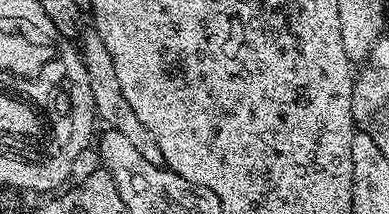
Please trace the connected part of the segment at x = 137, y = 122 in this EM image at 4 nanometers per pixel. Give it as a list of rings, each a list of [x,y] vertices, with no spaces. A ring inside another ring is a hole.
[[[94,27],[86,29],[79,34],[78,48],[84,59],[84,70],[88,76],[87,96],[90,98],[90,105],[95,116],[101,117],[108,129],[118,131],[118,135],[124,136],[142,154],[142,159],[147,159],[155,165],[164,165],[162,151],[158,151],[158,143],[154,143],[154,135],[150,135],[150,131],[146,131],[142,119],[138,119],[138,115],[134,115],[130,103],[126,103],[126,95],[122,95],[122,87],[118,83],[114,63],[110,60],[110,51],[106,51],[106,43],[102,43],[102,39]]]

